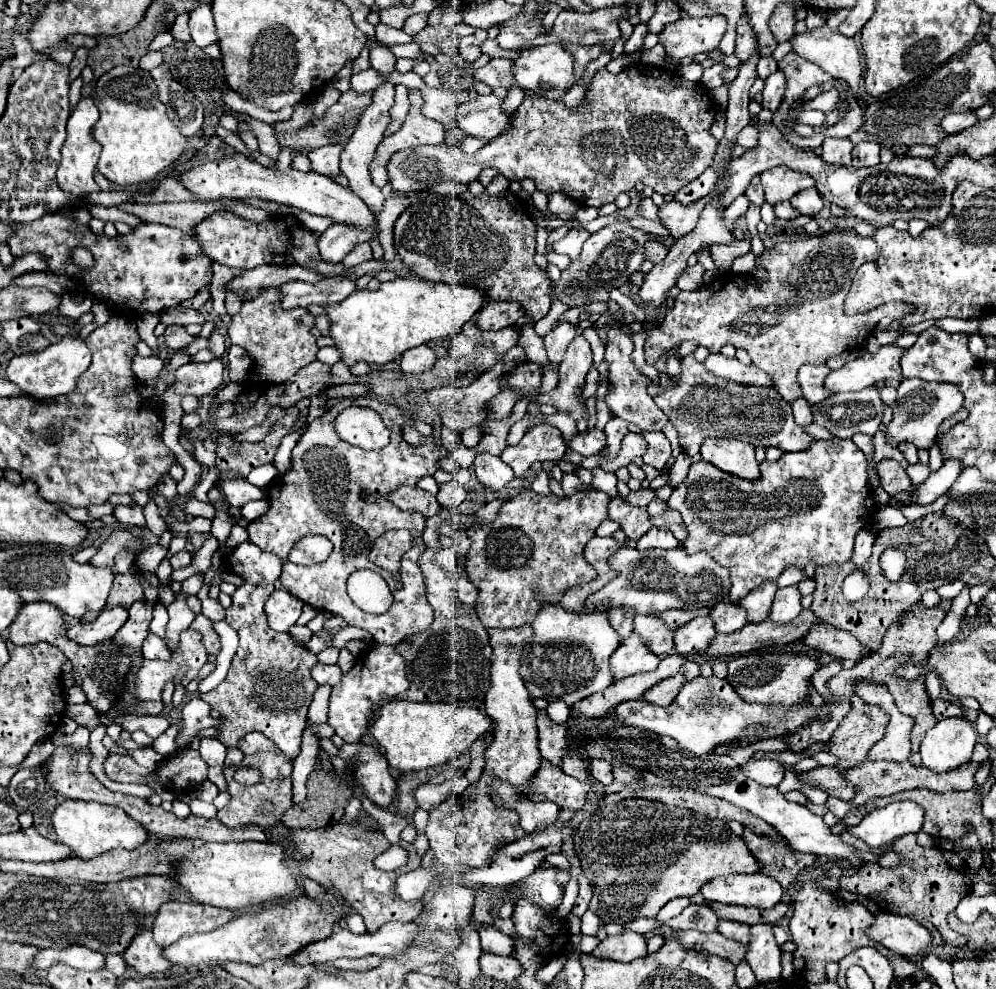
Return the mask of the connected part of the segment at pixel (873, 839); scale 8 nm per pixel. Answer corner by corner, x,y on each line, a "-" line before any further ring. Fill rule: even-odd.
915,801
889,803
883,809
871,811
857,827
851,827
849,831
863,839
871,849
885,849
907,833
919,833
923,827
923,815
923,807

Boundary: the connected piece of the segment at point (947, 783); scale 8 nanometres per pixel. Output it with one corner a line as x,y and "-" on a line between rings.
863,761
861,765
857,765
855,769
849,769
845,773
845,779
851,781
857,787
857,795
855,795
855,803
861,805
871,797
883,797
883,795
891,795
903,789
933,789
933,791
955,791
955,789
973,789
975,787
975,769
979,767
979,763
971,761
967,765
961,765
961,769
953,769
951,773
935,773
927,767
917,767
911,765
909,761
905,763
895,763
895,761

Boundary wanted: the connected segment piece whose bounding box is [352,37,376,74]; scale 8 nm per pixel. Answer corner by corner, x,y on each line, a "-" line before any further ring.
375,37
367,38
365,43
365,47
361,51
359,57
353,61
352,72
353,74
357,74
363,70
367,70
371,67
369,62
369,43
373,43
375,41

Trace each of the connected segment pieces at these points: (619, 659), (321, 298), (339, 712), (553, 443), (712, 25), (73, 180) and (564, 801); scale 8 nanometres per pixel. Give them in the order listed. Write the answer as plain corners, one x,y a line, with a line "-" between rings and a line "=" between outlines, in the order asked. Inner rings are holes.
629,635
627,639
623,639
619,649
611,655
613,679
623,679
635,673
653,671
657,665
659,657
651,653
637,635
=
325,277
317,283
289,281
277,289
279,289
279,303
283,305
283,309
295,309
309,305
327,307
341,303
345,297
357,291
357,285
355,281
345,277
=
373,645
369,653
359,655
355,659
351,671
347,671
343,675
343,681
335,685
329,701
329,725
335,729
339,737
345,739
345,743
355,743
361,739
367,727
371,707
383,699
397,697
399,693
407,691
407,687
409,681
407,681
403,657
391,645
=
537,425
529,429
521,443
507,447
501,459
513,469
515,477
521,477
535,461
559,461
565,455
565,441
561,433
551,425
=
721,15
701,19
683,17
659,33
659,43
673,61
681,61
683,57
693,57
717,49
725,29
727,19
=
87,97
87,99
81,99
77,103
77,107
73,109
73,113
67,121
67,139
65,139
63,149
61,149
61,163
57,169
57,185
59,185
59,189
63,189
65,193
69,193
73,197
85,197
89,193
101,191
93,179
97,159
101,153
99,143
91,137
91,127
95,125
97,117
99,117
99,111
93,103
93,97
=
541,761
539,773
535,773
535,785
531,785
531,801
553,801
559,807
583,809
587,795
591,791
589,783
577,781
575,777
565,775
559,767
553,767
549,761

